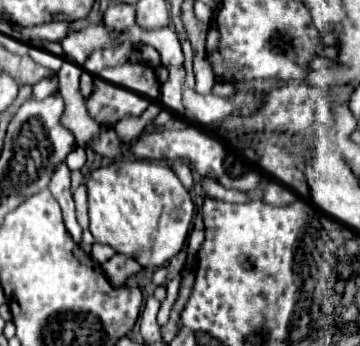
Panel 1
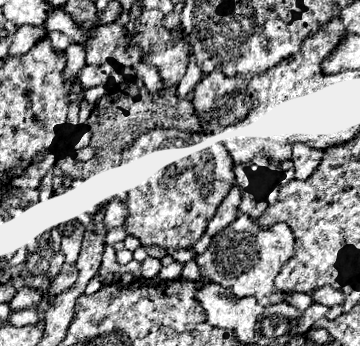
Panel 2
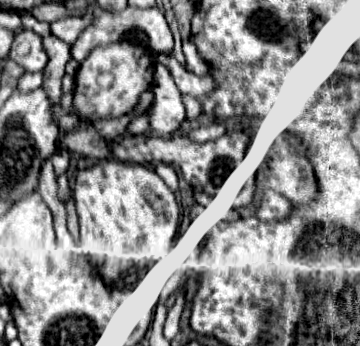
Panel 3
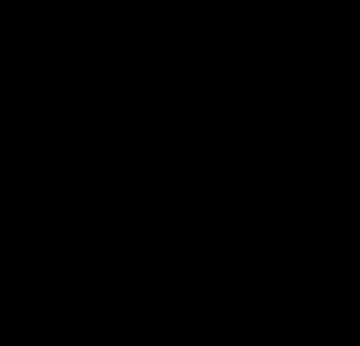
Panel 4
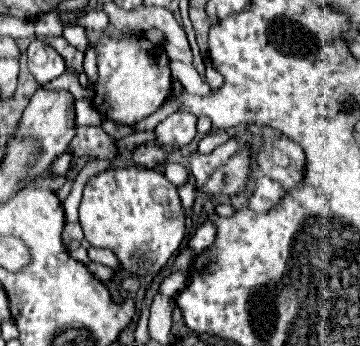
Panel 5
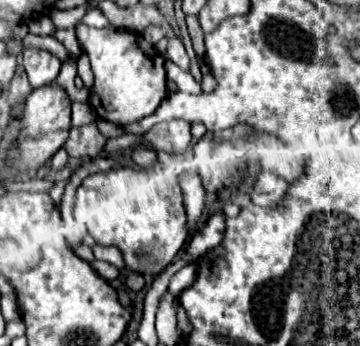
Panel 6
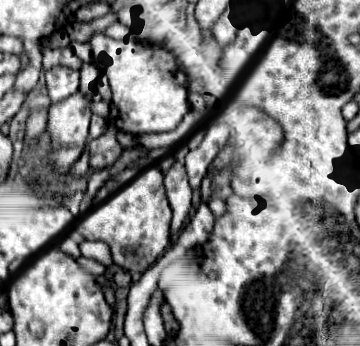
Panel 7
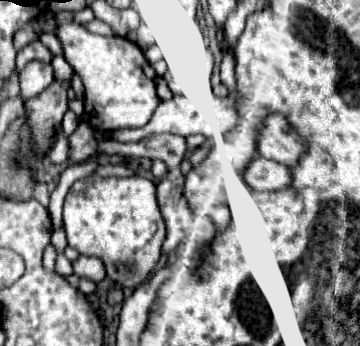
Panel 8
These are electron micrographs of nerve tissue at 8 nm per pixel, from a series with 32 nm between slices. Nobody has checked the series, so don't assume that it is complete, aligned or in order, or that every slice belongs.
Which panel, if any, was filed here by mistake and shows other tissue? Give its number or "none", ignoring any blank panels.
2

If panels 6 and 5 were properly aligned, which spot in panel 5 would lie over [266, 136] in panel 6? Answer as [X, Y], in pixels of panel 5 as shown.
[271, 133]

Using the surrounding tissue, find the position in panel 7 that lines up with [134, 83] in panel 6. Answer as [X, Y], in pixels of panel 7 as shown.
[152, 96]

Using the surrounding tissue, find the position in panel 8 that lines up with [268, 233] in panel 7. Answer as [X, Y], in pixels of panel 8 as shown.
[290, 224]

